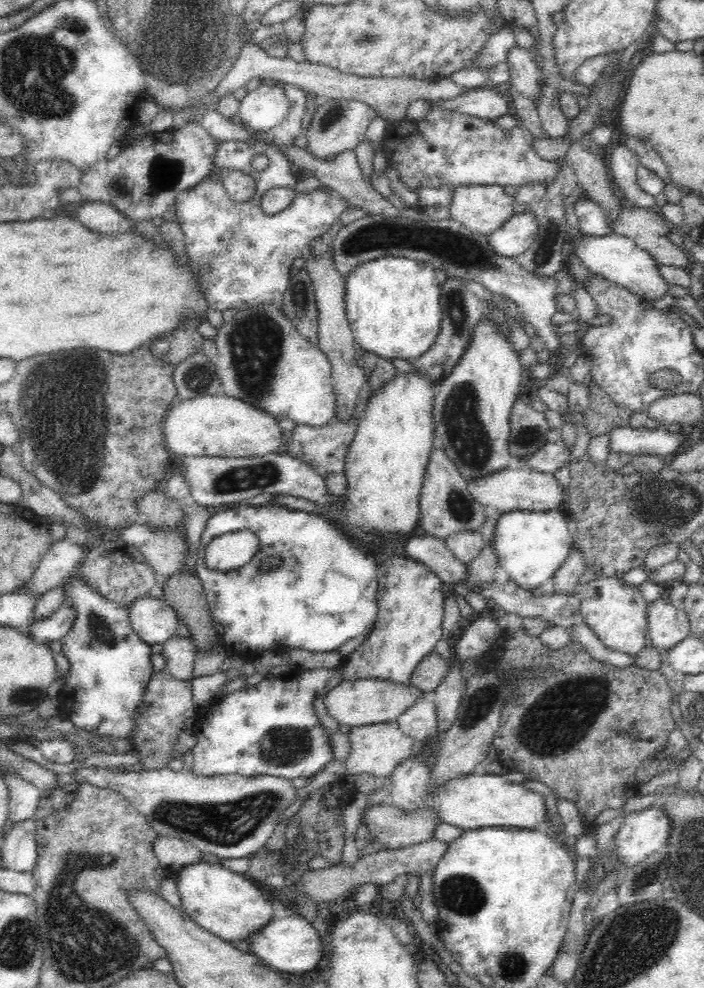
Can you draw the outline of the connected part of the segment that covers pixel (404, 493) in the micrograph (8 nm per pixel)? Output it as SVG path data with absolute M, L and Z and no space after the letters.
M415 367L409 373L394 374L394 378L386 384L382 384L376 392L372 393L366 409L357 419L357 431L353 441L350 443L348 454L345 460L344 474L348 479L347 493L338 498L337 504L341 509L328 511L326 507L319 507L309 500L293 497L290 495L271 496L268 504L280 504L290 510L304 510L319 514L326 520L336 520L346 528L351 536L347 536L352 541L366 549L380 536L380 542L388 538L400 538L408 531L414 530L419 523L419 500L421 490L430 460L431 452L434 450L434 389L436 381L432 381L425 372Z

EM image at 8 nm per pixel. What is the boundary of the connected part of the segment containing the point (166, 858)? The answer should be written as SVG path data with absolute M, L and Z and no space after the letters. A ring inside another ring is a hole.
M156 834L152 842L152 852L166 870L177 872L186 864L200 861L200 851L192 843L164 834Z

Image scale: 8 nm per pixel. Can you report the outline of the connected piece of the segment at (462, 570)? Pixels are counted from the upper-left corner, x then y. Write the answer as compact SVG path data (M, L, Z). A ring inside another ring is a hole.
M414 536L404 543L404 553L410 559L420 561L424 566L434 571L444 582L464 582L466 580L466 565L461 563L446 547L444 541L436 537Z

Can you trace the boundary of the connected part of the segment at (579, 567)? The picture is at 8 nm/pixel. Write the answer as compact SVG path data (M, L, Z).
M573 546L570 555L554 572L551 580L553 593L564 596L572 596L577 591L577 586L583 572L587 569L586 557L580 549Z

